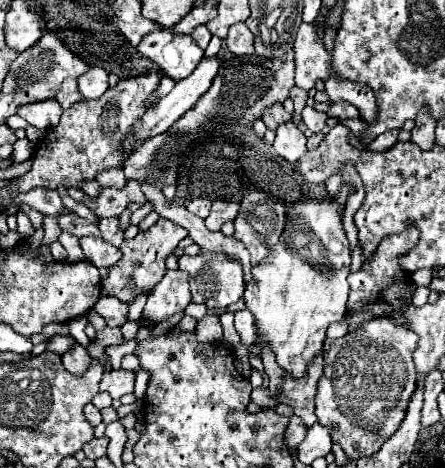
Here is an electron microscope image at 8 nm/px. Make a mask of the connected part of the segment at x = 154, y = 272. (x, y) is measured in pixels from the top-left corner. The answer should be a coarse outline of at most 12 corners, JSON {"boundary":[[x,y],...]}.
{"boundary":[[159,219],[121,243],[103,293],[131,305],[165,275],[187,237]]}

